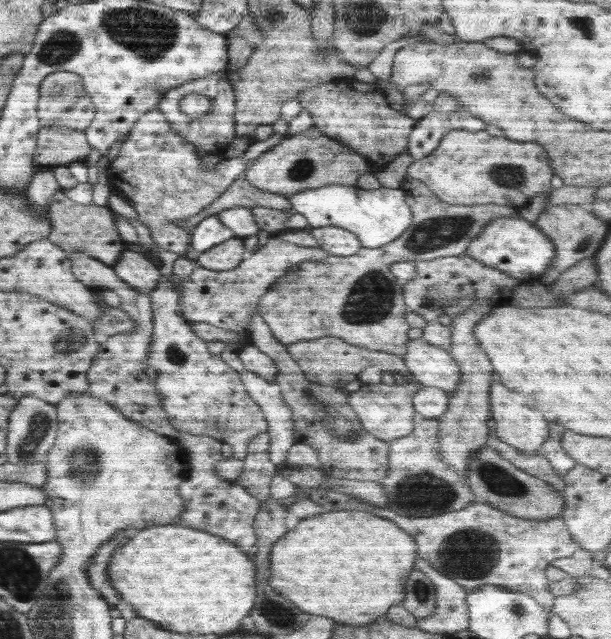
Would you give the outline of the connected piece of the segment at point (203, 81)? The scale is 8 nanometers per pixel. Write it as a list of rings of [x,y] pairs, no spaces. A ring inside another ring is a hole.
[[[225,70],[220,73],[208,75],[208,78],[201,78],[186,83],[186,85],[176,87],[176,89],[170,89],[170,91],[164,95],[164,98],[160,100],[158,107],[170,122],[171,128],[186,141],[195,145],[197,147],[196,151],[198,151],[201,156],[220,156],[225,153],[226,146],[229,145],[231,139],[236,136],[233,116],[236,109],[235,97],[233,78],[229,75],[228,71]],[[192,93],[198,93],[198,95],[204,95],[204,97],[214,100],[211,111],[204,117],[197,117],[196,120],[190,119],[187,115],[184,115],[178,105],[178,102],[184,95],[190,95]]]

